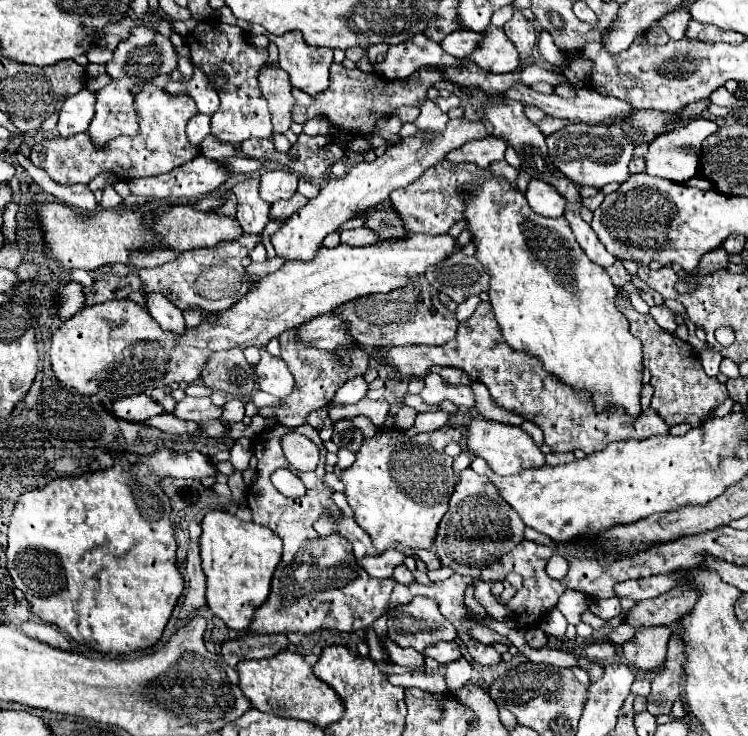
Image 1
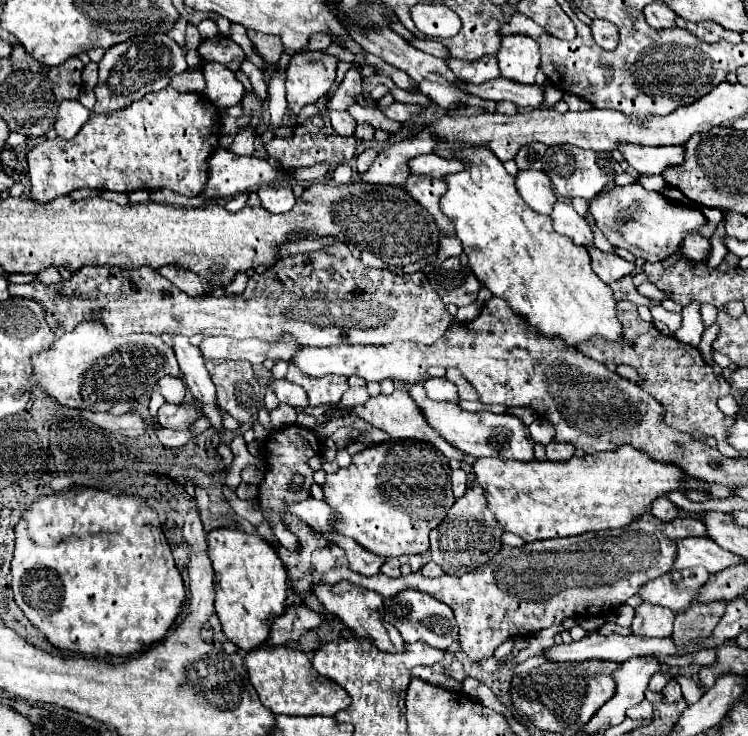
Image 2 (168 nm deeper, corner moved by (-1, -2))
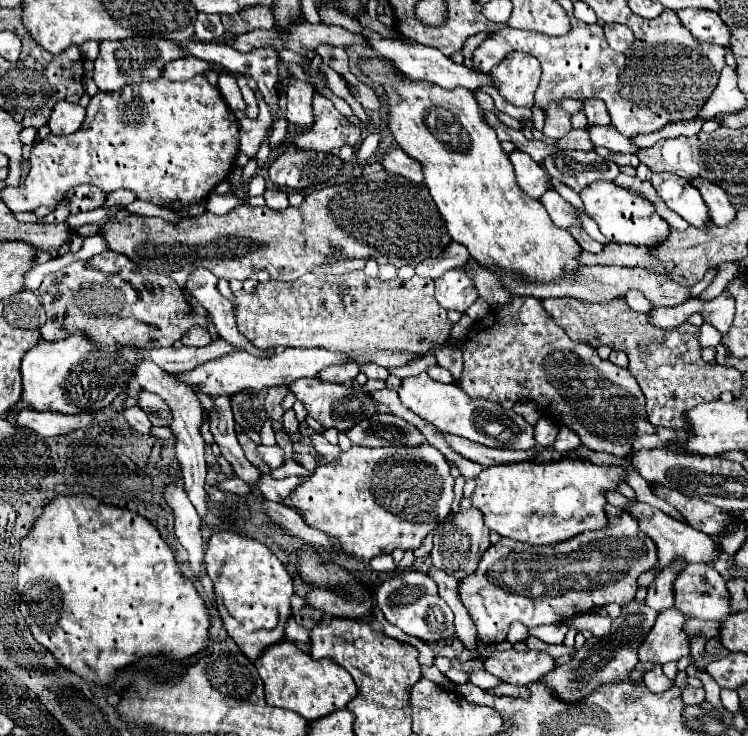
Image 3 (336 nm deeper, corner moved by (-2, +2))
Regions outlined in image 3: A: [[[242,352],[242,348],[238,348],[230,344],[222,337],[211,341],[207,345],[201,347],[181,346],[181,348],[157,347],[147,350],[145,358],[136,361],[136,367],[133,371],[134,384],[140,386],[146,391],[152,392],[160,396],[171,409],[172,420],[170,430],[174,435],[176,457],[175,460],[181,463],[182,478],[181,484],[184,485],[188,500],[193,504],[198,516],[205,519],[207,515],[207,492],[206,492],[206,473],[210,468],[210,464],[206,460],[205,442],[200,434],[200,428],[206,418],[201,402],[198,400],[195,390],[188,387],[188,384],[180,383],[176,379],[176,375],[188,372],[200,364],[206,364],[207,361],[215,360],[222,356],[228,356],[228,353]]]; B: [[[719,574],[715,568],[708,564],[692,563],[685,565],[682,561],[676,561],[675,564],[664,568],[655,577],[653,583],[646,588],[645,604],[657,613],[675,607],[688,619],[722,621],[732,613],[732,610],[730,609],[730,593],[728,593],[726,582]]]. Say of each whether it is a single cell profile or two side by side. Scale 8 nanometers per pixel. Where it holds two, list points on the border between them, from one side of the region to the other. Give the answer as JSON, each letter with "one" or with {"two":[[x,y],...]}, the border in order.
{"A":{"two":[[145,357],[160,366],[175,375]]},"B":{"two":[[686,567],[673,580],[674,606]]}}

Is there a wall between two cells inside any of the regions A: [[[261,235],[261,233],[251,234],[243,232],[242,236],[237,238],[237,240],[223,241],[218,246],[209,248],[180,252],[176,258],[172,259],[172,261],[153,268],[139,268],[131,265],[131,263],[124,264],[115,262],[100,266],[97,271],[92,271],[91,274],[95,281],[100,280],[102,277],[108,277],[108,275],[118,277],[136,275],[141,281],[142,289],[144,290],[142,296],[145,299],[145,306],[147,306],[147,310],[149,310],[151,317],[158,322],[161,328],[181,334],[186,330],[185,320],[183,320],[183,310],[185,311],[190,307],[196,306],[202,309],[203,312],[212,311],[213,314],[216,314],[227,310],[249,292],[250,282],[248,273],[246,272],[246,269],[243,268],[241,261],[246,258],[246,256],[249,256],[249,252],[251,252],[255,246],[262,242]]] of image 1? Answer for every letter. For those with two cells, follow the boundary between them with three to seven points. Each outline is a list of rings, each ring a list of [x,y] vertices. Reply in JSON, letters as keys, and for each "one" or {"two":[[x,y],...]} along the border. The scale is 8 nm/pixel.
{"A":{"two":[[144,292],[161,291],[181,311]]}}

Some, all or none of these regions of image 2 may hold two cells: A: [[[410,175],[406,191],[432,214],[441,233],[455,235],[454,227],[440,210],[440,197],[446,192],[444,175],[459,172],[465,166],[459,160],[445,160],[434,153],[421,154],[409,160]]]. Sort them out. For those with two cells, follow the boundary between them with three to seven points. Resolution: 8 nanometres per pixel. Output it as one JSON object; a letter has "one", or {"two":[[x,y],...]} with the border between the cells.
{"A":{"two":[[410,175],[420,174],[442,177]]}}

